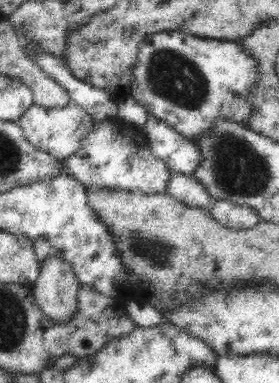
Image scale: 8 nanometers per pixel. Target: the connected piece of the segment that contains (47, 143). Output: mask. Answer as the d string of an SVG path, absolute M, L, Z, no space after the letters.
M72 100L64 108L52 108L52 110L33 104L17 122L31 146L58 160L70 158L71 154L80 148L80 140L94 123L91 116Z

